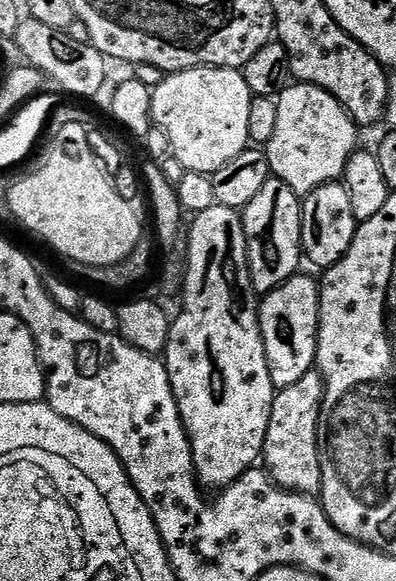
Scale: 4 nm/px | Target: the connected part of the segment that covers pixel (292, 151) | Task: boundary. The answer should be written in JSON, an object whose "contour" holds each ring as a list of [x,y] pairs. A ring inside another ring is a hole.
{"contour":[[[292,83],[280,90],[276,97],[276,106],[278,123],[274,127],[274,135],[266,146],[271,176],[289,185],[297,195],[307,195],[318,187],[339,182],[343,178],[346,163],[352,154],[357,152],[358,126],[349,113],[340,106],[338,99],[313,85]]]}

